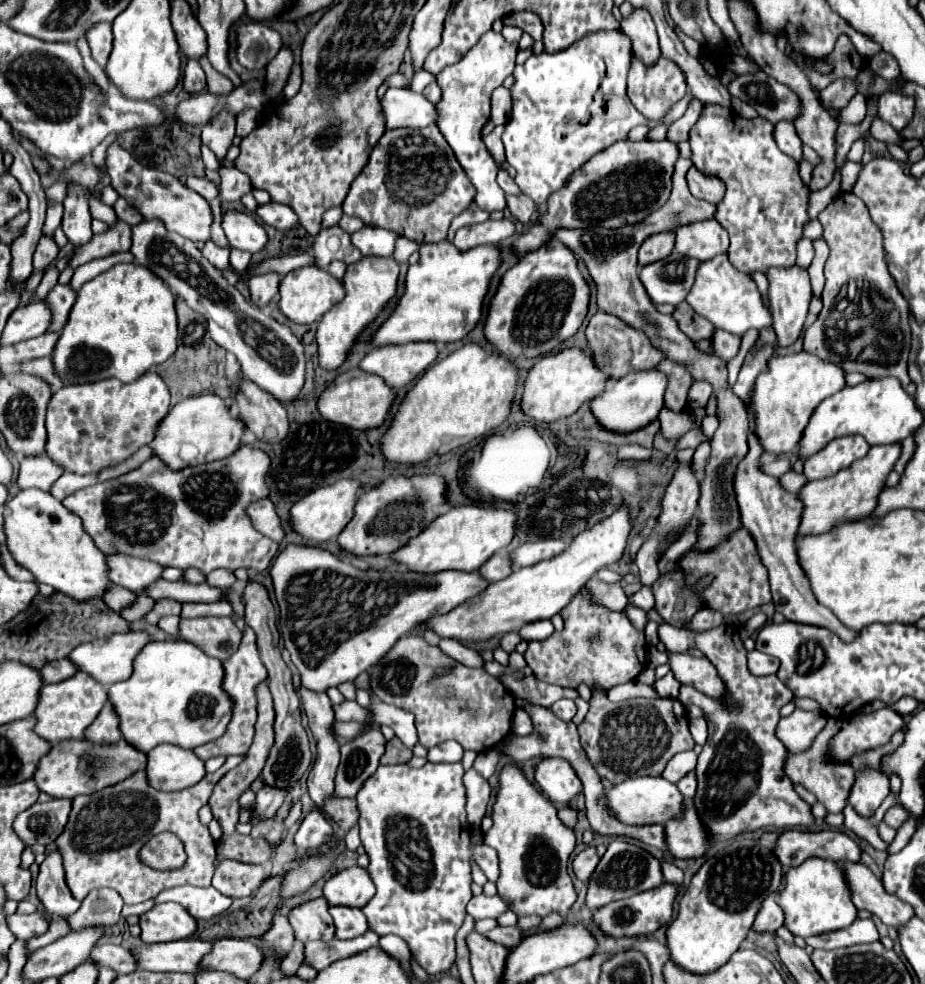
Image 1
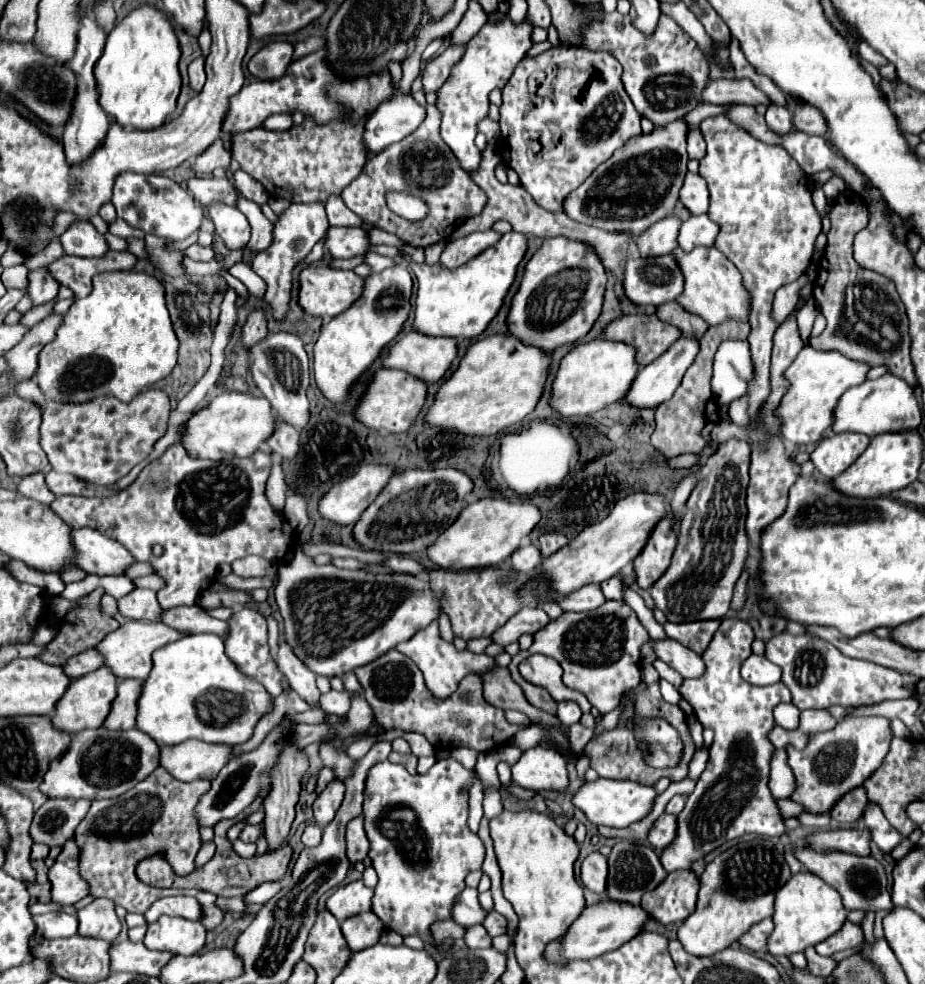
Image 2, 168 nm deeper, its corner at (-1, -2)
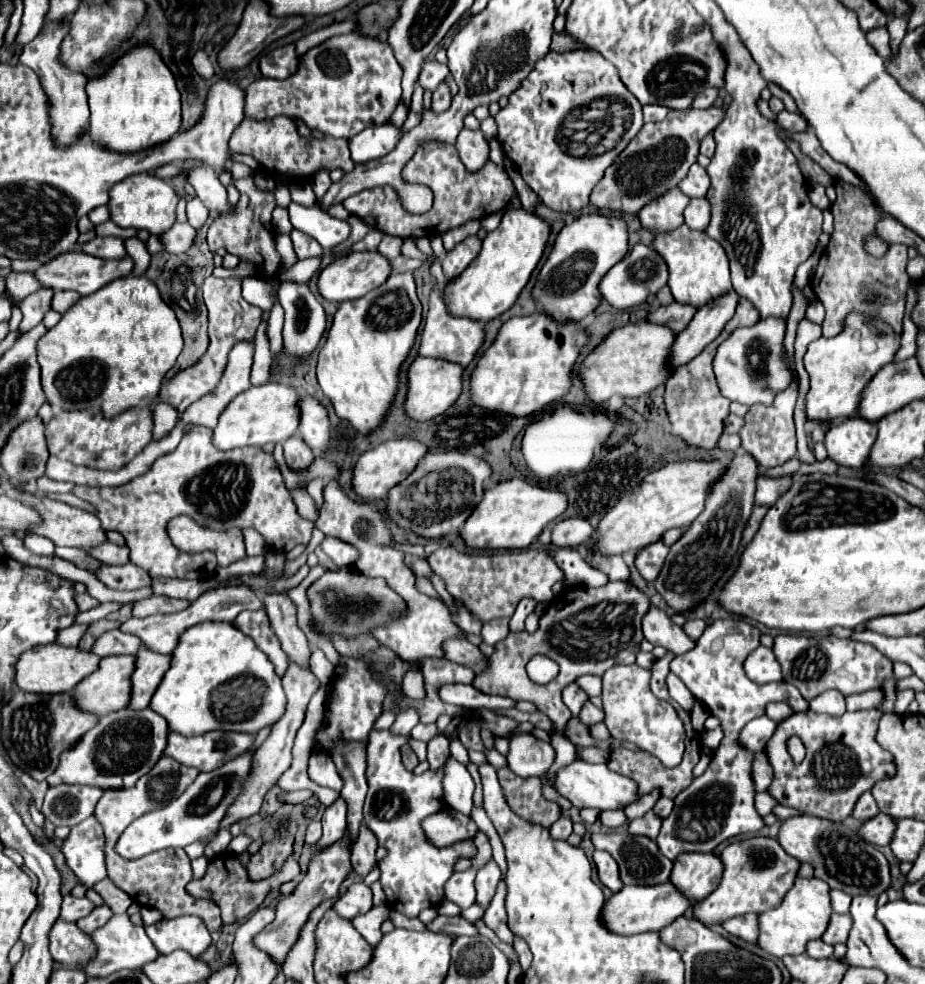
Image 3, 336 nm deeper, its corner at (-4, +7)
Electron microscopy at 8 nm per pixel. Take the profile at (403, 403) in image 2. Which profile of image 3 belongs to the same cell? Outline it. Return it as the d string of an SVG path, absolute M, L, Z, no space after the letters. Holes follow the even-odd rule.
M418 357L412 363L410 373L408 373L410 389L408 389L408 399L406 399L406 413L416 421L432 419L436 415L444 413L460 397L462 373L464 373L464 367L460 367L458 363L448 363L444 359Z

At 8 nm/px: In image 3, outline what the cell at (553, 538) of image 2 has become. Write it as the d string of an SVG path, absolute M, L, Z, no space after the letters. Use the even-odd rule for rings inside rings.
M570 517L556 523L552 533L552 545L556 547L580 547L586 545L594 535L594 527L586 519Z

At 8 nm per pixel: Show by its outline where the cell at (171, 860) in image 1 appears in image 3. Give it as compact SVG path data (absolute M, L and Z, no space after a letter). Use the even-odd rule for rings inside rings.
M226 853L226 855L216 857L214 861L210 861L208 869L206 869L206 875L200 881L190 881L186 885L186 891L192 897L196 897L196 899L212 899L220 907L220 911L222 911L222 921L224 923L236 923L240 919L246 919L252 911L256 911L256 907L260 907L264 903L264 899L268 897L268 893L272 893L280 885L284 885L288 881L294 881L298 877L300 877L298 861L294 857L288 857L288 861L284 861L282 869L276 875L254 883L254 881L248 879L246 867L242 867L240 861L234 855Z

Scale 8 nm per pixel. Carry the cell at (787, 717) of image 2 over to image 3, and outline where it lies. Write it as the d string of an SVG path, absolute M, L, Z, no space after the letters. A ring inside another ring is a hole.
M770 703L770 705L766 705L766 715L772 721L780 723L780 721L784 721L784 719L788 719L792 715L792 709L786 703Z

